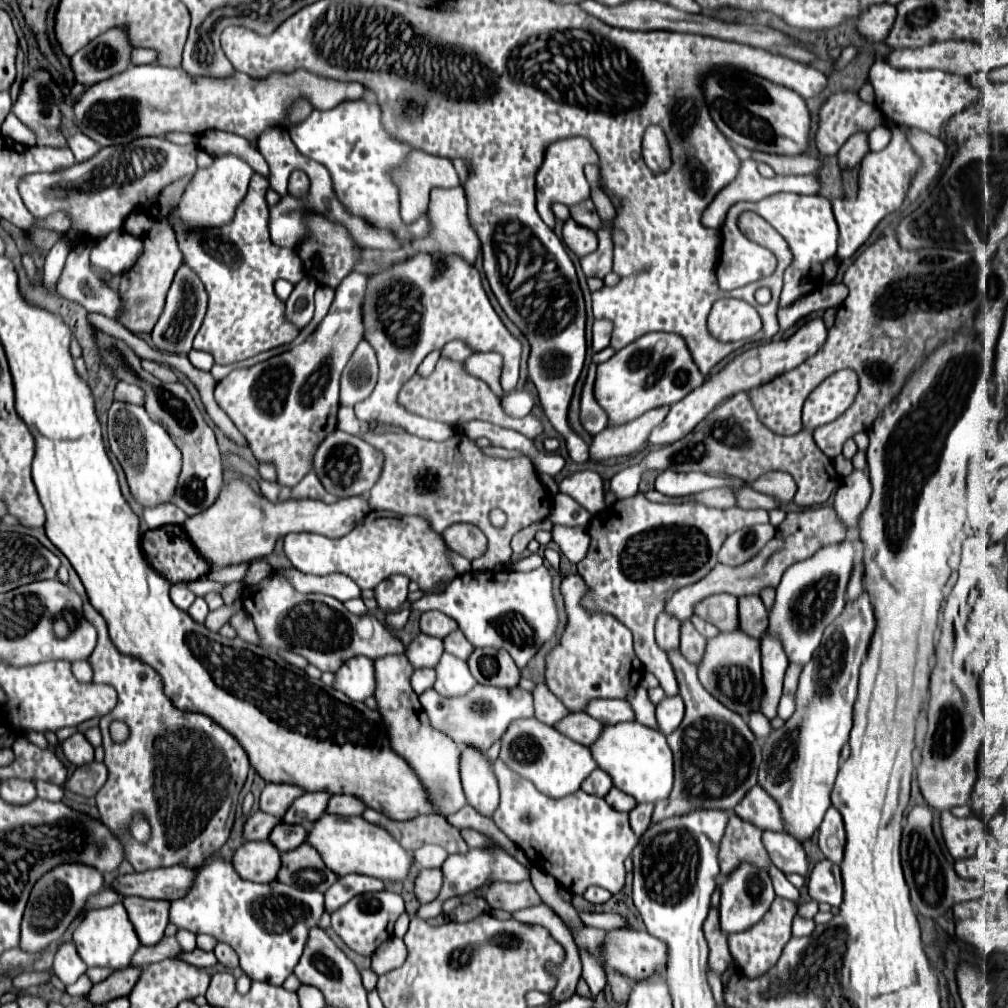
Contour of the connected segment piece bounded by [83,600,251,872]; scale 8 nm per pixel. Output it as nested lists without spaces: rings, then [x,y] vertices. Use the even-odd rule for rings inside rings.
[[[87,600],[83,608],[87,620],[99,634],[97,646],[89,656],[95,672],[93,682],[109,684],[119,694],[117,706],[99,722],[109,770],[105,786],[97,792],[99,814],[119,838],[127,834],[127,822],[135,812],[147,814],[153,832],[151,840],[139,846],[133,840],[125,842],[127,860],[133,864],[135,872],[175,864],[199,868],[203,860],[229,838],[225,820],[235,796],[239,796],[245,784],[251,766],[249,756],[237,738],[209,716],[175,708],[155,668],[135,656],[119,652],[109,638],[103,616],[99,616]],[[113,720],[121,720],[129,726],[129,738],[125,742],[111,740],[109,724]]]

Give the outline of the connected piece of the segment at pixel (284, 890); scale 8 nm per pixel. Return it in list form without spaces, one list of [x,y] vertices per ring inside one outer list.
[[[215,852],[203,868],[197,872],[193,890],[179,900],[171,902],[171,914],[169,920],[185,928],[193,934],[211,934],[219,942],[227,942],[233,946],[233,950],[239,954],[241,960],[241,970],[251,978],[267,984],[281,986],[285,978],[293,972],[293,968],[299,962],[299,956],[303,952],[303,946],[307,942],[307,934],[311,928],[319,926],[319,920],[323,916],[323,894],[317,890],[301,890],[295,886],[281,884],[277,880],[269,884],[255,884],[249,880],[243,880],[237,872],[231,860],[225,860],[219,852]]]

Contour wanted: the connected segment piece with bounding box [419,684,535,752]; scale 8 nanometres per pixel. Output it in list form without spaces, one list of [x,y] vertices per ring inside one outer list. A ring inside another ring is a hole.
[[[479,684],[463,698],[443,698],[431,688],[419,696],[419,702],[421,702],[423,710],[427,712],[435,730],[445,732],[457,744],[471,744],[483,752],[487,752],[489,746],[505,734],[505,730],[509,728],[509,724],[513,720],[531,718],[535,714],[533,694],[519,686],[513,690],[503,690],[503,688]]]

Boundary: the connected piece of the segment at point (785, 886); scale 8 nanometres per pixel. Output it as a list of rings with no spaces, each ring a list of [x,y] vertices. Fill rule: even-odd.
[[[771,866],[769,868],[769,876],[773,880],[773,888],[775,888],[777,896],[793,900],[793,902],[799,902],[799,890],[785,878],[785,874],[781,870],[777,870],[775,866]]]

